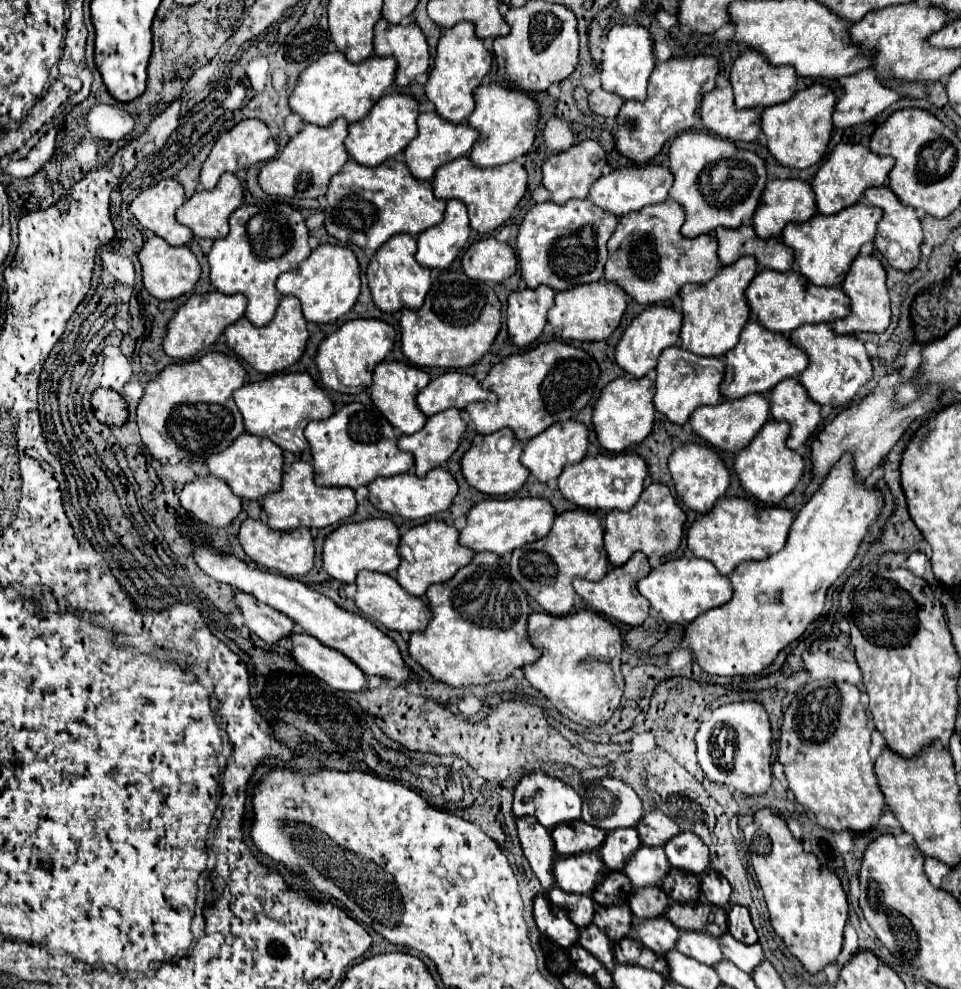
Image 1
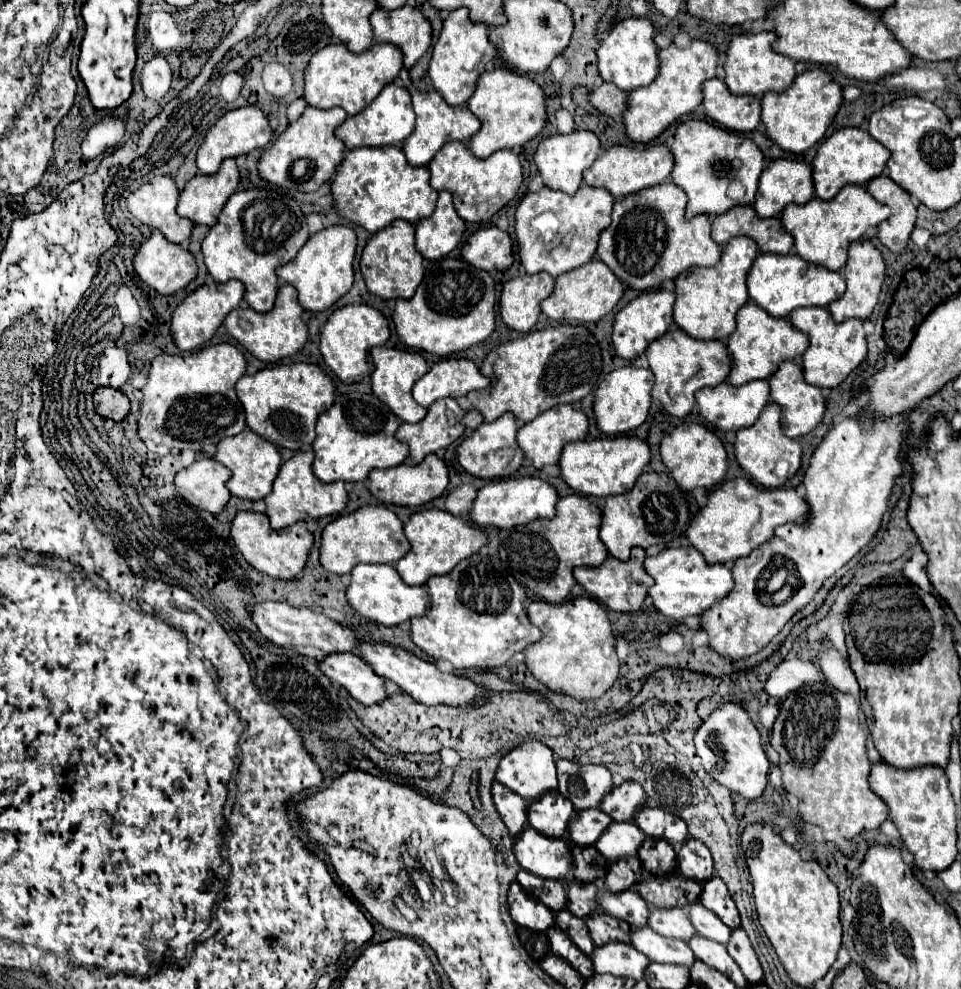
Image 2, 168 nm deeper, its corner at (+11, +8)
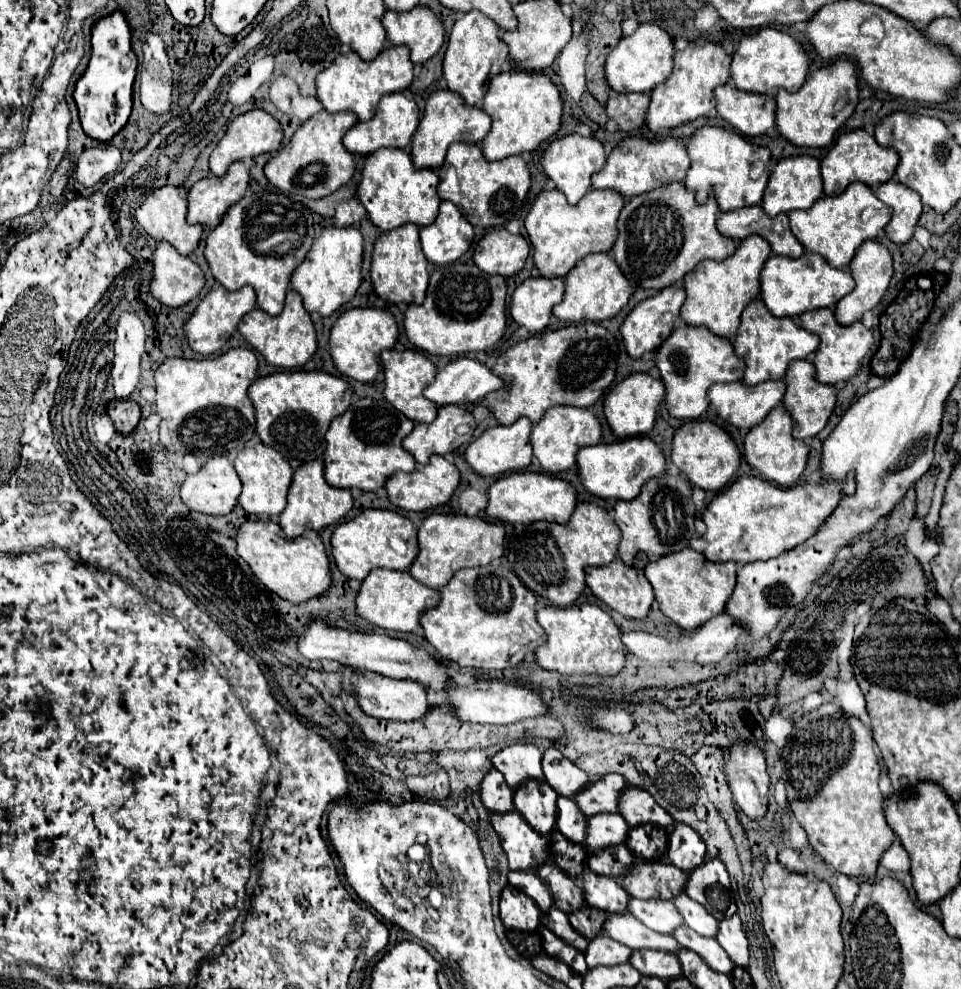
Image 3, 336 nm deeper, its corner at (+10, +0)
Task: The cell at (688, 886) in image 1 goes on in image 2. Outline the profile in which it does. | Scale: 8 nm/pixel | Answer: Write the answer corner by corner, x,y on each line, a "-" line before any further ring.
649,838
649,842
641,846
639,860
651,874
671,874
677,868
677,854
673,846
669,846
669,842
657,842
657,838

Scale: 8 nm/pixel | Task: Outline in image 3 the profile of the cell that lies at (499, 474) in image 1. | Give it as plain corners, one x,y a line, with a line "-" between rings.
518,418
510,426
494,426
488,428
480,438
476,438
464,452
466,462
480,474
480,476
504,476
506,472
520,472
528,468
532,462
532,450
530,450
530,430
532,422
528,418

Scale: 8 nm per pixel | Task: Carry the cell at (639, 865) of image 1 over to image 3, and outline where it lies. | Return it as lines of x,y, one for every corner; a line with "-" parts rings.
598,814
588,818
588,838
586,846
590,852
612,848
624,844
630,828
620,814

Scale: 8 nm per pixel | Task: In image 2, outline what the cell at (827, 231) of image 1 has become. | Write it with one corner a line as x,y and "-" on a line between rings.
845,186
837,198
825,202
813,198
807,204
793,204
783,210
781,222
785,230
795,238
795,250
803,260
823,264
829,270
841,270
847,262
847,246
865,234
871,224
879,224
889,218
889,206
877,202
865,186

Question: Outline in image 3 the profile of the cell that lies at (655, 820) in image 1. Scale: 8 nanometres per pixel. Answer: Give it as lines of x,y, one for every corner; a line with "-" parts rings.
606,774
598,782
590,782
590,786
578,794
576,804
582,808
586,816
596,816
596,814
612,814
618,812
618,802
624,790
628,788
624,776
620,774

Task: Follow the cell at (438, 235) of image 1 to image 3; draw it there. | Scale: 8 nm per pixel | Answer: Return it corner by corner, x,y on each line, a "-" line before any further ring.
442,202
436,220
420,228
420,242
428,262
450,264
458,260
472,244
472,224
452,202

